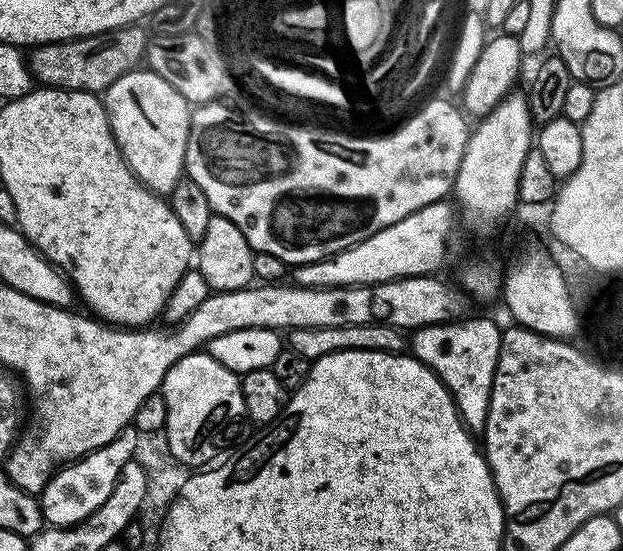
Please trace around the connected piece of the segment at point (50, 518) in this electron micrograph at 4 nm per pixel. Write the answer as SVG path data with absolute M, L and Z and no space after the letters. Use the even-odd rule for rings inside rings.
M124 428L115 441L81 458L80 464L74 463L55 472L40 494L45 524L59 529L69 529L71 525L79 525L81 521L91 517L97 509L104 507L104 499L112 495L112 487L116 487L116 479L124 463L135 460L139 436L137 429ZM78 465L82 465L82 469Z

